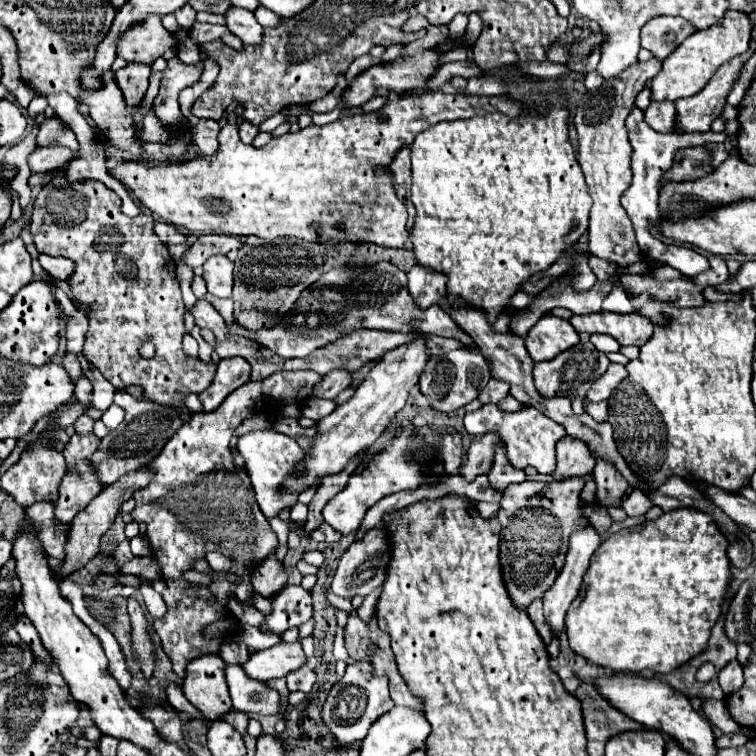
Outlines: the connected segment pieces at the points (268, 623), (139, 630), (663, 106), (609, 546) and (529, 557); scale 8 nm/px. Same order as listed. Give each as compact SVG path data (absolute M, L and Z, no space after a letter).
M287 585L271 603L273 613L265 617L265 633L285 633L289 627L299 627L313 617L311 593L301 585Z
M129 597L129 615L131 615L131 623L133 623L133 647L135 647L135 657L141 665L141 671L145 675L145 679L149 679L153 675L153 667L155 667L155 655L153 655L153 645L151 639L147 635L147 619L145 613L141 609L141 605L137 603L135 597Z
M651 101L645 111L645 121L659 133L675 133L675 105L671 101Z
M685 507L663 513L655 521L621 529L597 547L583 575L579 597L567 611L565 627L569 647L589 663L615 673L651 671L665 675L707 647L709 631L721 613L729 581L727 539L717 529L711 515L703 511Z
M567 479L567 481L551 481L551 483L535 483L525 481L519 485L507 487L503 499L499 503L497 519L501 523L501 543L499 543L499 563L503 571L503 583L515 607L525 611L533 599L543 597L543 593L557 579L567 547L569 535L589 523L589 519L581 511L581 489L583 479Z

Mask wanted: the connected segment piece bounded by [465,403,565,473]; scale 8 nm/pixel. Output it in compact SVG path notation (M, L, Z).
M483 405L481 409L467 413L465 415L465 429L467 433L471 431L499 431L501 437L505 439L505 447L509 453L509 463L515 469L527 469L527 467L535 467L539 473L551 473L555 471L555 443L565 437L565 427L555 423L553 419L549 419L547 415L535 411L535 407L527 407L515 413L505 413L501 411L497 405Z

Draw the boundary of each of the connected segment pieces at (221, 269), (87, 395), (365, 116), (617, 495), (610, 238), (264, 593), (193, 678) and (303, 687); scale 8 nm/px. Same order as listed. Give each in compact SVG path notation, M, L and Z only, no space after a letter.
M213 255L203 265L203 279L207 281L207 291L215 297L231 297L233 289L233 263L225 255Z
M81 375L75 383L75 397L81 401L89 401L91 399L91 383L85 375Z
M409 93L401 99L389 99L375 113L349 113L329 125L309 125L297 133L271 139L267 145L255 149L239 139L237 127L227 123L219 133L219 151L213 157L201 155L195 161L179 165L147 165L143 161L119 163L113 177L127 185L129 191L161 221L187 227L191 233L225 233L225 235L257 235L265 241L275 237L297 237L305 243L315 241L349 241L349 243L375 243L379 247L401 249L405 247L407 211L397 197L392 180L375 177L375 169L389 169L399 149L409 147L413 139L441 121L471 119L475 115L503 113L519 117L525 109L511 97L479 97L459 93Z
M591 453L595 459L593 477L597 483L597 501L605 507L617 507L621 503L621 497L629 491L629 483L619 475L613 463L607 463L607 459L599 459L595 453Z
M659 59L633 63L619 79L607 79L607 83L597 91L587 91L587 101L577 105L575 127L579 133L577 161L583 169L589 195L593 197L591 217L589 217L589 249L601 259L609 259L621 267L629 267L643 259L639 245L635 241L635 231L627 213L623 211L619 199L631 183L631 143L627 137L625 119L633 109L637 93L661 71Z
M271 555L271 557L267 557L263 563L261 563L261 567L255 571L255 581L253 581L253 585L257 587L257 593L261 595L261 597L265 597L265 599L273 599L285 585L287 585L287 569L285 569L285 565L275 557L275 555Z
M201 655L189 663L187 677L183 679L185 697L209 723L223 719L231 711L223 667L225 663L219 655Z
M303 665L297 671L293 671L291 675L287 675L287 687L291 691L305 691L305 693L309 693L313 683L315 683L315 673L307 665Z

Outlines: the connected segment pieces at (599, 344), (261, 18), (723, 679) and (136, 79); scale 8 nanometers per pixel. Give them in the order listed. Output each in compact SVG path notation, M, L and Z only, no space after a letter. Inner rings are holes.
M595 333L595 335L591 335L591 343L599 349L599 351L603 351L603 353L613 353L613 351L619 351L619 343L615 343L611 337L607 337L607 335L601 335L601 333Z
M259 7L257 11L255 11L255 17L257 17L257 21L263 25L263 27L277 27L277 25L281 25L281 17L277 17L273 11L267 11L265 7Z
M737 659L729 661L721 671L719 671L719 685L725 691L725 695L731 695L743 685L743 667Z
M129 63L127 67L115 73L115 81L123 91L127 107L137 107L141 103L149 85L149 75L151 75L151 67L139 63Z

